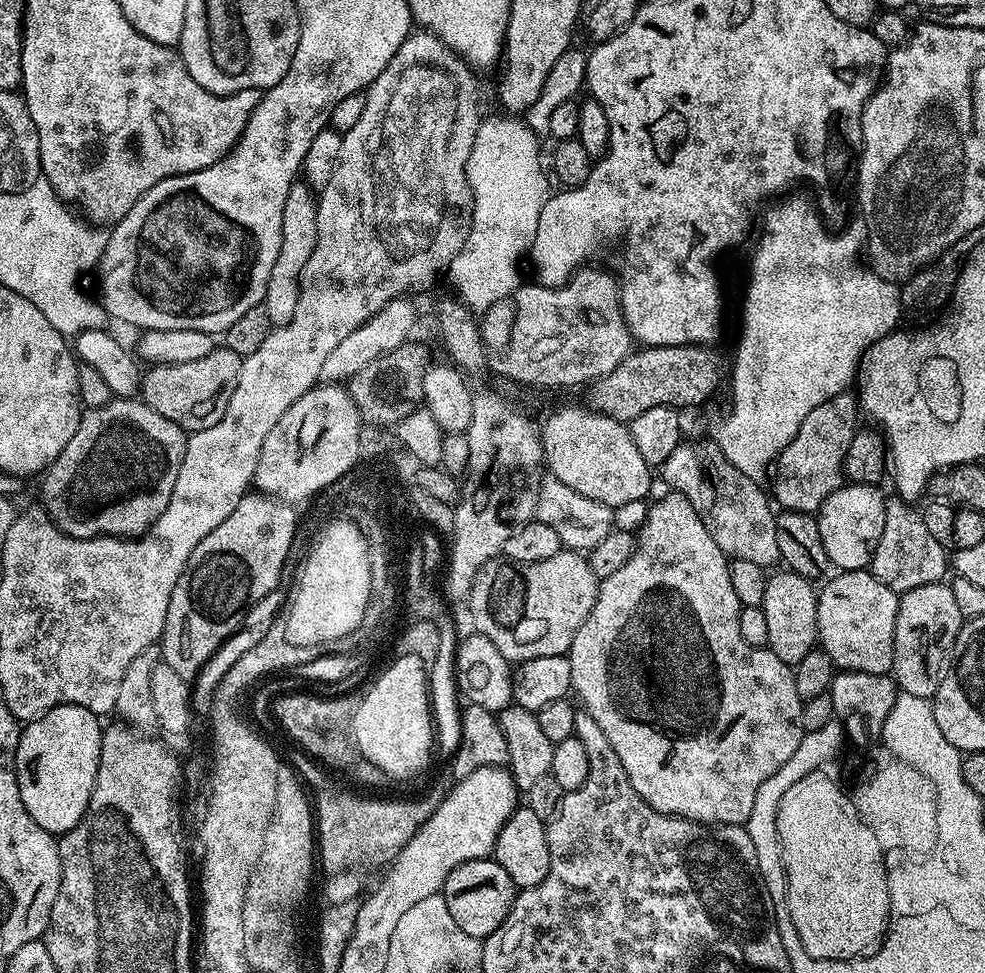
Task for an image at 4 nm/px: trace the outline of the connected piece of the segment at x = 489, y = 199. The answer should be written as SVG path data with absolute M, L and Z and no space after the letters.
M496 116L493 120L488 118L481 119L480 129L476 132L474 138L474 146L470 150L470 158L468 159L468 185L472 191L472 228L468 231L468 237L466 242L462 246L460 253L452 259L451 264L446 269L446 276L452 279L452 284L457 288L459 299L463 300L473 313L483 314L488 308L494 306L495 303L500 300L509 299L515 293L516 289L521 287L522 280L520 280L520 259L525 259L526 253L531 249L534 242L534 234L538 234L538 218L542 215L542 206L546 206L550 195L550 189L548 189L548 180L550 184L550 176L544 168L540 165L540 144L541 141L534 133L528 128L527 123L520 118L504 118L508 120L502 120Z

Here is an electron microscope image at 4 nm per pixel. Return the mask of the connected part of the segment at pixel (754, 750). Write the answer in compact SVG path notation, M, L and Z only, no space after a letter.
M667 495L656 505L653 503L649 507L645 522L636 536L636 549L633 550L626 566L614 570L614 574L599 581L594 606L582 626L578 626L572 645L566 653L570 662L572 692L582 705L583 711L588 712L590 718L598 722L598 726L602 726L602 734L610 738L614 754L618 754L618 762L622 762L626 778L630 778L630 786L638 790L640 797L651 808L667 816L697 820L700 824L744 826L754 810L754 798L758 798L762 782L766 782L778 769L786 766L786 762L790 762L794 750L798 750L802 742L805 733L802 726L804 701L800 699L798 686L794 686L796 674L789 664L782 662L782 658L774 655L769 648L750 646L738 631L738 614L742 605L738 602L738 594L734 594L734 586L730 582L730 560L718 546L718 542L710 538L710 530L706 530L702 518L698 518L698 510L694 510L694 506L690 506L684 496Z

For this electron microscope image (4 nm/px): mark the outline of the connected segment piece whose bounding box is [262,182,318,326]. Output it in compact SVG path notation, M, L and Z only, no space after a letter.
M304 182L292 184L290 194L286 194L286 206L282 206L282 246L278 262L274 262L274 270L270 270L270 282L266 286L262 305L263 311L268 311L269 325L283 326L294 318L300 297L302 270L306 262L310 262L310 254L314 254L314 246L318 242L317 203L317 193Z

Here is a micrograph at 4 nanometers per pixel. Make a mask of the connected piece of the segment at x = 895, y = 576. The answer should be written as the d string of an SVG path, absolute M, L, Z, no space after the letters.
M888 498L884 502L884 525L882 538L872 551L870 571L884 583L891 592L903 594L918 586L938 584L945 579L944 571L950 568L949 553L940 545L938 538L930 534L923 515L915 512L909 501Z

